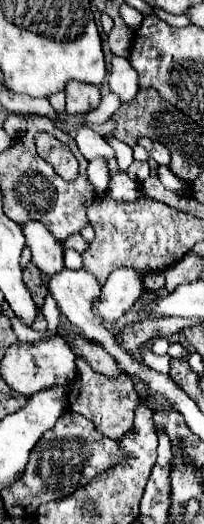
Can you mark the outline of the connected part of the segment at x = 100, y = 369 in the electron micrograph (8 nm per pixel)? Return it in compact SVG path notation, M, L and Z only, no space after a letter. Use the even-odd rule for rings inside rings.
M69 335L71 341L73 341L73 347L79 351L79 355L85 357L85 361L91 365L91 369L95 373L101 373L105 377L119 377L123 371L117 369L117 363L115 359L101 347L101 345L95 345L79 335Z

